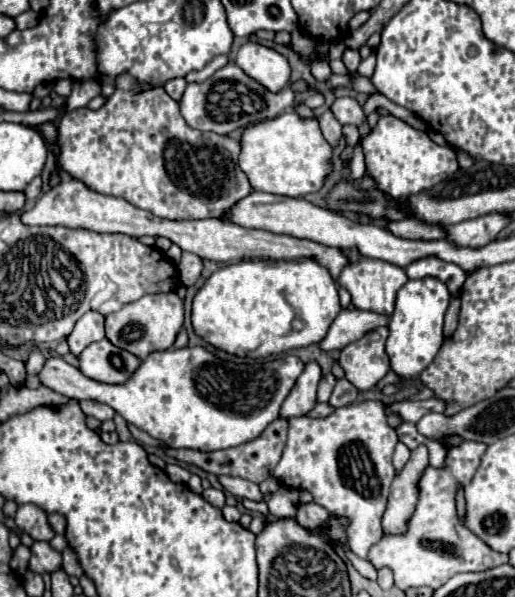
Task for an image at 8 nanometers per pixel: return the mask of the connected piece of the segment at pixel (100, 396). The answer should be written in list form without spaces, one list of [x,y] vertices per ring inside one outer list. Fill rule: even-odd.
[[[186,346],[150,352],[124,384],[90,380],[62,358],[46,360],[40,382],[66,398],[108,404],[126,422],[172,448],[214,452],[240,446],[260,436],[280,416],[280,406],[302,370],[304,362],[298,356],[236,364],[216,358],[202,346]]]

